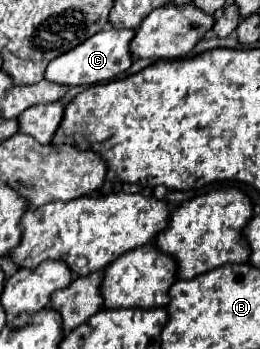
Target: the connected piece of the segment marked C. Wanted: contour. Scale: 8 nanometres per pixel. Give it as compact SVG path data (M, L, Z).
M107 27L97 35L93 35L93 39L87 39L85 43L81 43L81 47L75 47L73 51L67 51L65 55L59 55L57 59L53 59L53 63L49 63L47 67L45 79L61 85L93 85L101 81L113 81L117 75L125 73L133 63L133 57L129 51L129 43L133 37L135 37L133 29Z

